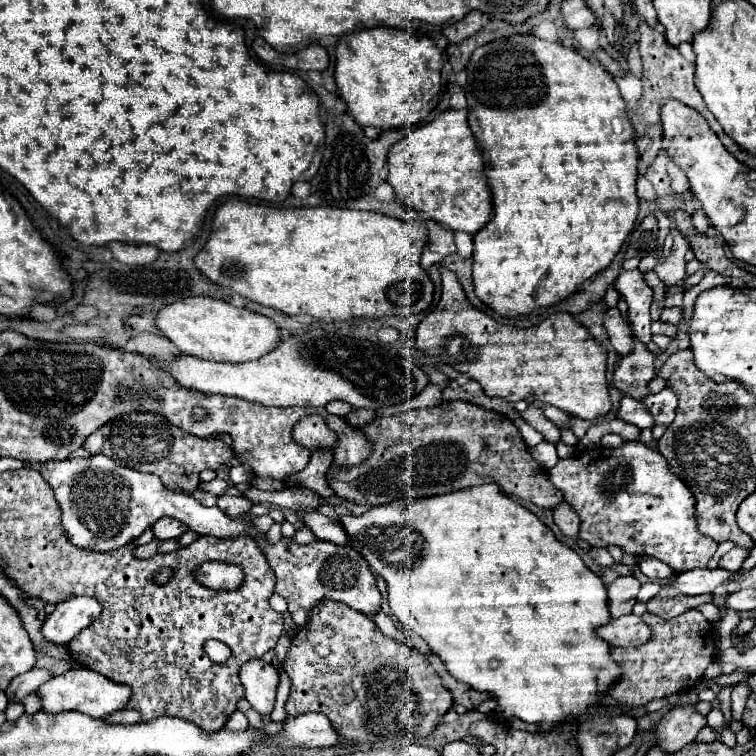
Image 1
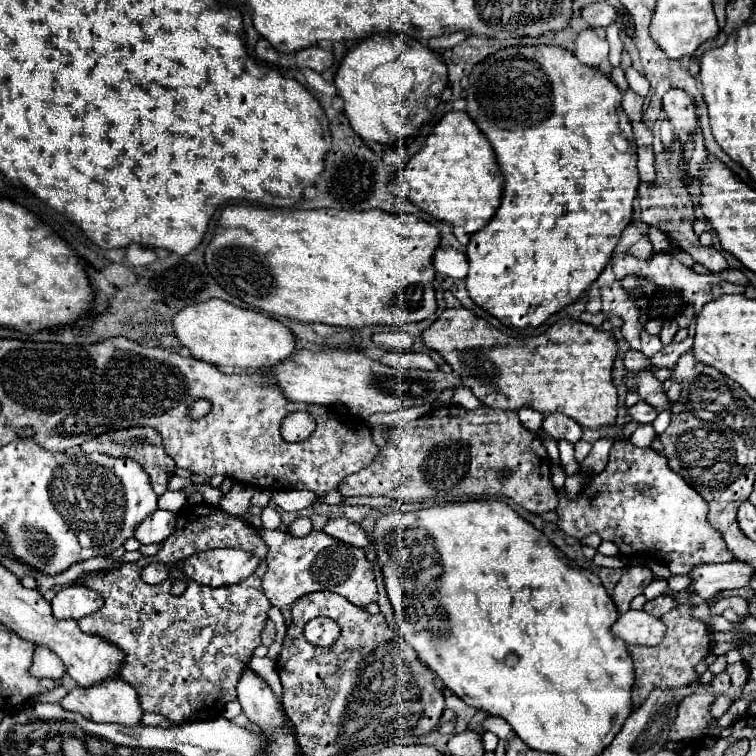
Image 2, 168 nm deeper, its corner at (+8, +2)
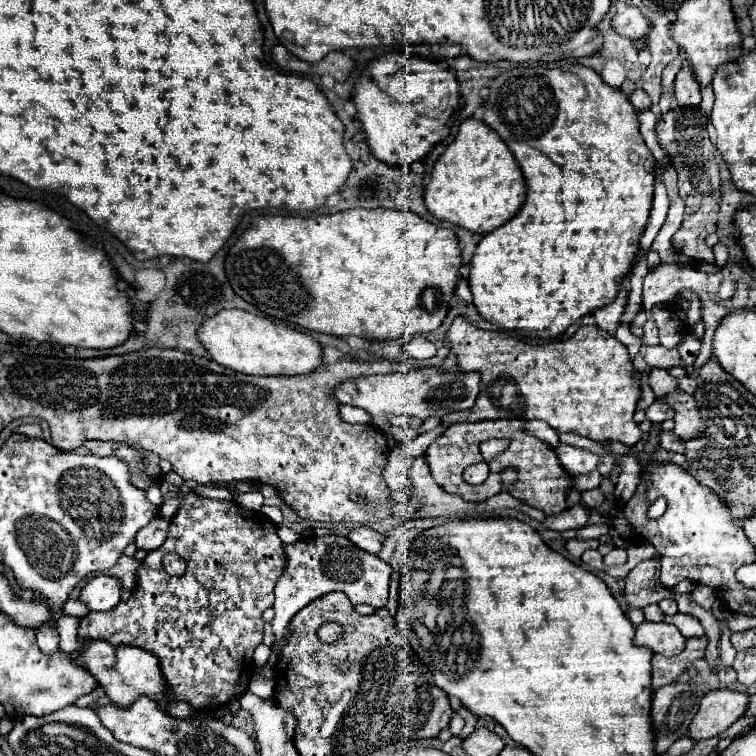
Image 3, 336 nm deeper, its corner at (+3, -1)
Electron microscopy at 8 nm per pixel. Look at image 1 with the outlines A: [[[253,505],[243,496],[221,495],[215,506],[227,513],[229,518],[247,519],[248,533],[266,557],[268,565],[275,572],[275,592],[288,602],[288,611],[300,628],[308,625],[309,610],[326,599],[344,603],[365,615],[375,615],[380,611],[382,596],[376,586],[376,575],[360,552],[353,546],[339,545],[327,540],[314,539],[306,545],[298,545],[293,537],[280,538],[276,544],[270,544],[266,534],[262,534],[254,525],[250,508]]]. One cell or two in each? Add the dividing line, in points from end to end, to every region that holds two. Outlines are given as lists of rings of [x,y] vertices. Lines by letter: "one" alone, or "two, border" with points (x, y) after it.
A: one

